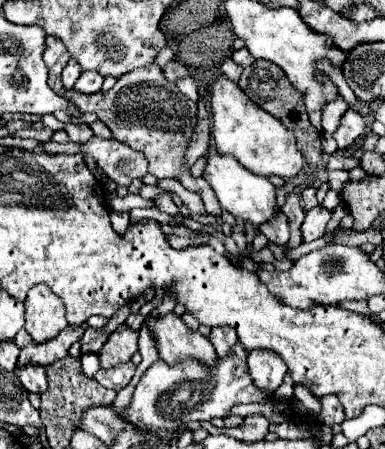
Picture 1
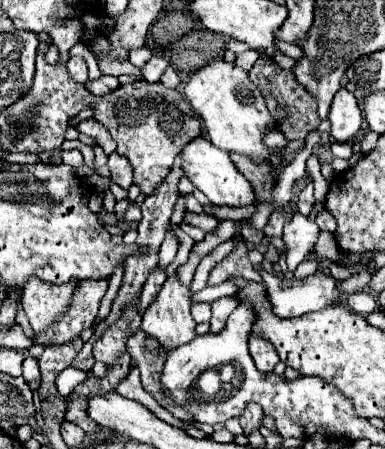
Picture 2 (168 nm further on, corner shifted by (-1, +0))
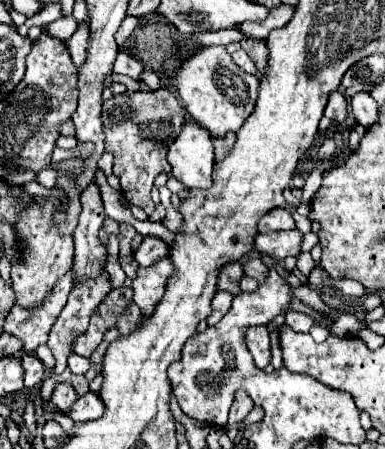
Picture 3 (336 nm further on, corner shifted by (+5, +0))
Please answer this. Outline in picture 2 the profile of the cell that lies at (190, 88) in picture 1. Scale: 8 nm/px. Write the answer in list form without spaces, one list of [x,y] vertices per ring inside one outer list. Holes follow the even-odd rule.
[[[168,66],[168,68],[164,70],[164,74],[162,74],[160,82],[162,82],[166,88],[178,88],[178,86],[180,86],[180,78],[178,78],[178,72],[176,72],[172,66]]]

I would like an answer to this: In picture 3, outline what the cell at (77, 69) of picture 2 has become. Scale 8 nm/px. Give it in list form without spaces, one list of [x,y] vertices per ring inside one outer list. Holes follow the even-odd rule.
[[[80,24],[78,30],[72,34],[72,38],[66,42],[68,52],[70,52],[70,56],[72,56],[72,60],[74,60],[74,64],[76,64],[78,68],[80,68],[80,66],[84,64],[84,60],[86,60],[88,32],[90,32],[90,28],[88,28],[86,24]]]

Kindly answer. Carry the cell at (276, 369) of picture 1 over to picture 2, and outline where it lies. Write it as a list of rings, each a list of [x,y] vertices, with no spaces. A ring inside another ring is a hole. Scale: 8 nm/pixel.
[[[256,334],[250,336],[250,354],[260,372],[272,372],[274,366],[280,362],[276,348],[266,338]]]

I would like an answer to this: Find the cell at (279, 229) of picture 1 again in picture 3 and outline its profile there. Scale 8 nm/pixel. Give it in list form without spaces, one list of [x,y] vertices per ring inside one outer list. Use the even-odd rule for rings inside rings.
[[[274,208],[272,212],[266,212],[266,216],[262,216],[258,220],[260,232],[288,230],[288,228],[294,228],[294,220],[292,220],[292,214],[286,208]]]

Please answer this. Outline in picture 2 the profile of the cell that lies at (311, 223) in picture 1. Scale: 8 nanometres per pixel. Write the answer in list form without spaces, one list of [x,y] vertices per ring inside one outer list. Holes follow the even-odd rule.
[[[294,212],[292,222],[284,226],[284,246],[286,246],[286,262],[290,272],[296,270],[296,266],[306,258],[306,254],[312,250],[316,238],[320,234],[320,228],[314,220],[302,216],[300,212]]]

